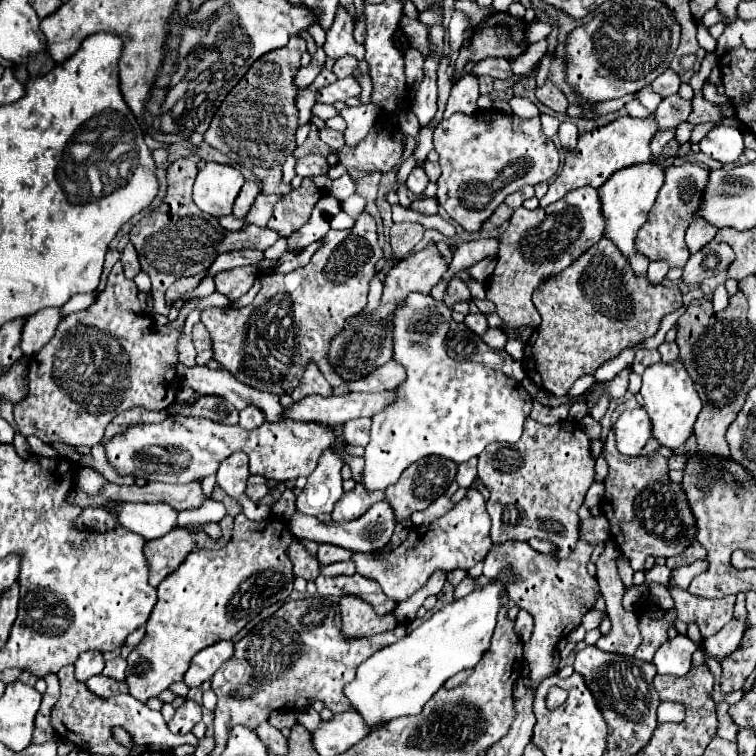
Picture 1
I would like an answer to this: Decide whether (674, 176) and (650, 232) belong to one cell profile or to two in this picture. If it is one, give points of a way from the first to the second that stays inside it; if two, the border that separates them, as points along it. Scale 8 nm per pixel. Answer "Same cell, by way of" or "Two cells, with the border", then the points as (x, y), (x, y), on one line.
Same cell, by way of (663, 201)

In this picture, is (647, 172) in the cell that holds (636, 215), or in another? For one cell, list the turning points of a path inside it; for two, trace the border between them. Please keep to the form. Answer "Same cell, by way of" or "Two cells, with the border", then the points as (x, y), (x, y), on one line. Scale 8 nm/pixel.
Same cell, by way of (634, 218), (634, 188)

